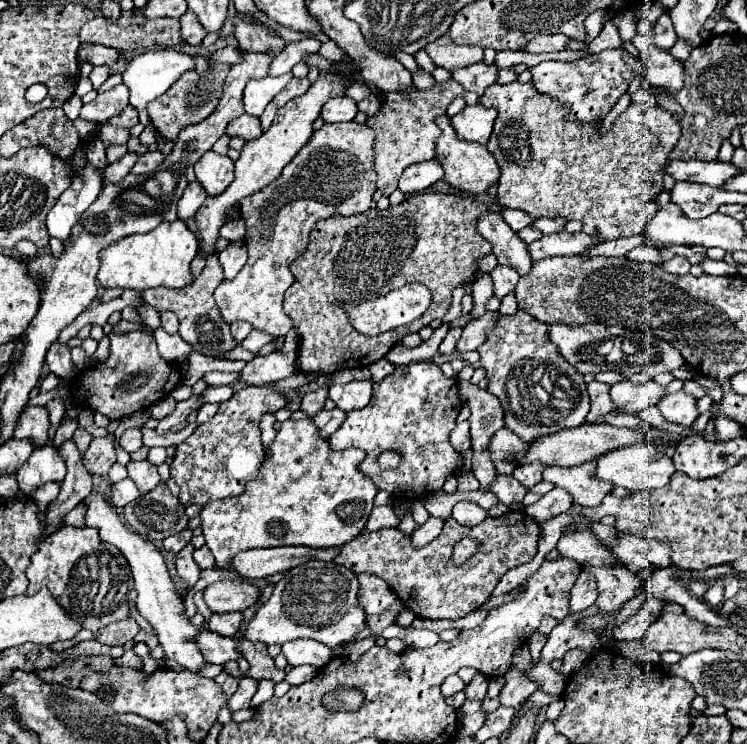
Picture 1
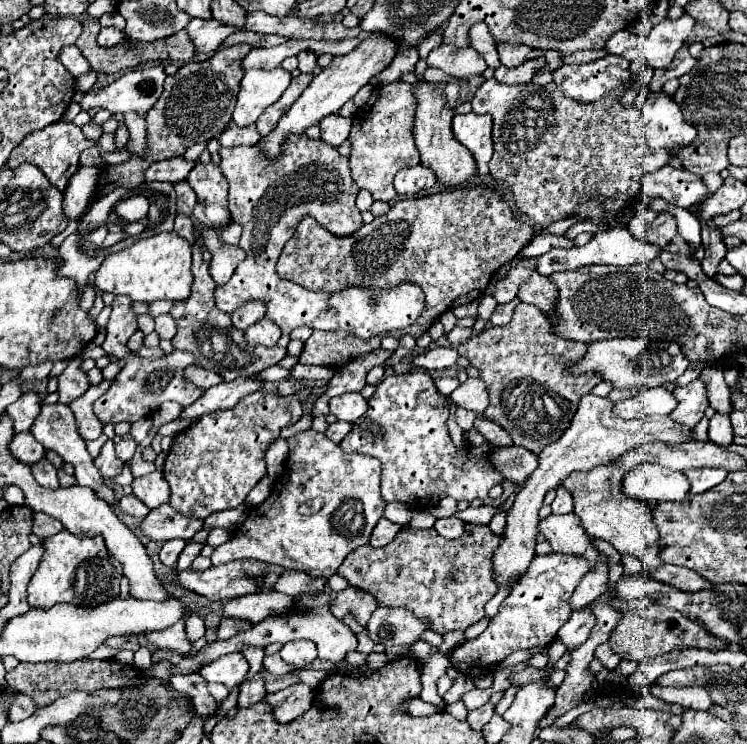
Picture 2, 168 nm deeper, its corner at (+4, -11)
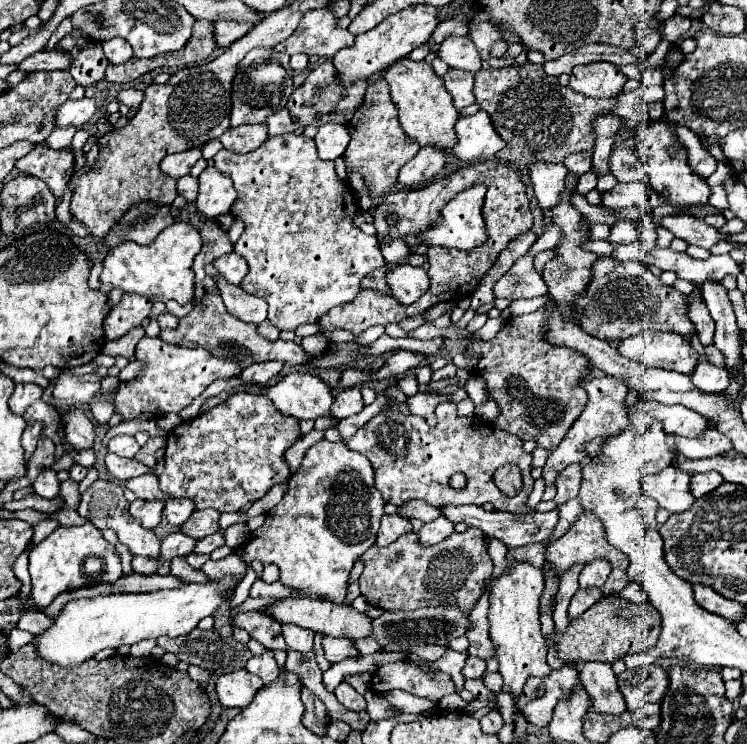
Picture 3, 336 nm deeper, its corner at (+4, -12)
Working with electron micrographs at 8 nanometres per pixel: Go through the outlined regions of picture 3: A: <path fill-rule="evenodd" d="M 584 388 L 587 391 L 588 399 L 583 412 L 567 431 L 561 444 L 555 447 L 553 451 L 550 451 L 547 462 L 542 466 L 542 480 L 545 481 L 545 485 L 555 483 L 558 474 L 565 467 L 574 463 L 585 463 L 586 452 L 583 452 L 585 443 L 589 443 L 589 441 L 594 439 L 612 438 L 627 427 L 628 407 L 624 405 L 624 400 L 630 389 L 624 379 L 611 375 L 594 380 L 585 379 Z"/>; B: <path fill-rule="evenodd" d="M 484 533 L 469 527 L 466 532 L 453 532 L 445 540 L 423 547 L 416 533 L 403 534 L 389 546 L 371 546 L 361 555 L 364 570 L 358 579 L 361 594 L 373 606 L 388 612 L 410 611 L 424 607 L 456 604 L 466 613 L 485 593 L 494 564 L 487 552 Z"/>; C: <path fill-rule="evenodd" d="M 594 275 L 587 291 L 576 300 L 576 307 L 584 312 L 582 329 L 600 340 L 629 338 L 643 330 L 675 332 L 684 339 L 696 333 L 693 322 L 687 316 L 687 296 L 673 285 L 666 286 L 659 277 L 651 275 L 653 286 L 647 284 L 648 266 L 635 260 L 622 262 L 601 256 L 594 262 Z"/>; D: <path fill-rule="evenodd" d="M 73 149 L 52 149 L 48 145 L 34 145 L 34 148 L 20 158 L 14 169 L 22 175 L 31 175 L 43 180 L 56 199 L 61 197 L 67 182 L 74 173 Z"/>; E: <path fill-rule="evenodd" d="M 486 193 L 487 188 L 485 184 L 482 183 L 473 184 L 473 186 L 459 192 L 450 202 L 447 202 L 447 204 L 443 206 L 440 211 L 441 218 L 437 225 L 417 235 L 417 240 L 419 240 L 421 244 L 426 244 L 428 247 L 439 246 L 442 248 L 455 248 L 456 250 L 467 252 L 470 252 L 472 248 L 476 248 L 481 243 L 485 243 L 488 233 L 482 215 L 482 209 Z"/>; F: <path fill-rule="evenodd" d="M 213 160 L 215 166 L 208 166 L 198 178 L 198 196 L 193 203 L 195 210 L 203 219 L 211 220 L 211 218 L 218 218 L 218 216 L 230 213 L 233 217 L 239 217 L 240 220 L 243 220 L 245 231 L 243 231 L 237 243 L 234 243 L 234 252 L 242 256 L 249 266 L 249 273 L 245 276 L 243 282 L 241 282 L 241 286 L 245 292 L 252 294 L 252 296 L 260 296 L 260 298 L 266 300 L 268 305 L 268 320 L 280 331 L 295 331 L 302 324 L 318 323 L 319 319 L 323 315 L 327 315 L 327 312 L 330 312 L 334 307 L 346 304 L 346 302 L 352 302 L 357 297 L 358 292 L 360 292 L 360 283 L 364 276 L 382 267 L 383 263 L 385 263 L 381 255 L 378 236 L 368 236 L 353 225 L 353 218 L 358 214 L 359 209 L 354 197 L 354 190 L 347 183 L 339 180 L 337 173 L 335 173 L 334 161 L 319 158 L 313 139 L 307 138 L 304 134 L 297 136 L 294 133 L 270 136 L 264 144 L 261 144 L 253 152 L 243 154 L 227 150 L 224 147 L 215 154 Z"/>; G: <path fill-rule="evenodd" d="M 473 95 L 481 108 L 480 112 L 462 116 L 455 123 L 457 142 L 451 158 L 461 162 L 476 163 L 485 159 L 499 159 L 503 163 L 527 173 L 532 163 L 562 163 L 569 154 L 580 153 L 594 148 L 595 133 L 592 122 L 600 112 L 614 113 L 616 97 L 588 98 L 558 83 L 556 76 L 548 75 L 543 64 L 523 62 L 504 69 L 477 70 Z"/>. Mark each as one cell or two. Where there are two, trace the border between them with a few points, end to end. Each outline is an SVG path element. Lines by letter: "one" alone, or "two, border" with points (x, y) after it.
A: one
B: one
C: one
D: one
E: one
F: two, border (214, 167), (228, 177), (236, 192), (230, 212)
G: two, border (481, 110), (490, 118), (494, 130), (505, 144), (495, 157)

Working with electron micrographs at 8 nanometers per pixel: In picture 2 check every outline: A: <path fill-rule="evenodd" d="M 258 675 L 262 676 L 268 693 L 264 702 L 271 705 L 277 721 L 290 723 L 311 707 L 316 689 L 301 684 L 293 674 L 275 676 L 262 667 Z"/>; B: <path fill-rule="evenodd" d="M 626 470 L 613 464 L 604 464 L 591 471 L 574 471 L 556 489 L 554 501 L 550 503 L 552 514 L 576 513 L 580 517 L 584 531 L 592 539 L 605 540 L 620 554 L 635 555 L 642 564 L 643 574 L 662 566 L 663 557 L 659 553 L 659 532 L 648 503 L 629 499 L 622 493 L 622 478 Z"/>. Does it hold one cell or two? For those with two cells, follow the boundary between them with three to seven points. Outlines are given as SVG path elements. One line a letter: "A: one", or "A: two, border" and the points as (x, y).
A: two, border (300, 683), (291, 683), (277, 692), (268, 694)
B: two, border (560, 487), (564, 487), (570, 493), (574, 511)

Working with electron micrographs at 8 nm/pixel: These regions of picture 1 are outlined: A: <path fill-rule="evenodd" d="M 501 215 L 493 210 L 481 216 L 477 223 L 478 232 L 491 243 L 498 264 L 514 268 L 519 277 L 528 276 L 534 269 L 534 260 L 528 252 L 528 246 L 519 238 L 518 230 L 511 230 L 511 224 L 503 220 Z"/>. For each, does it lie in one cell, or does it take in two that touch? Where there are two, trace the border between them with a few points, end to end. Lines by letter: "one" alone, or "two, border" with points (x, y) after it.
A: one

